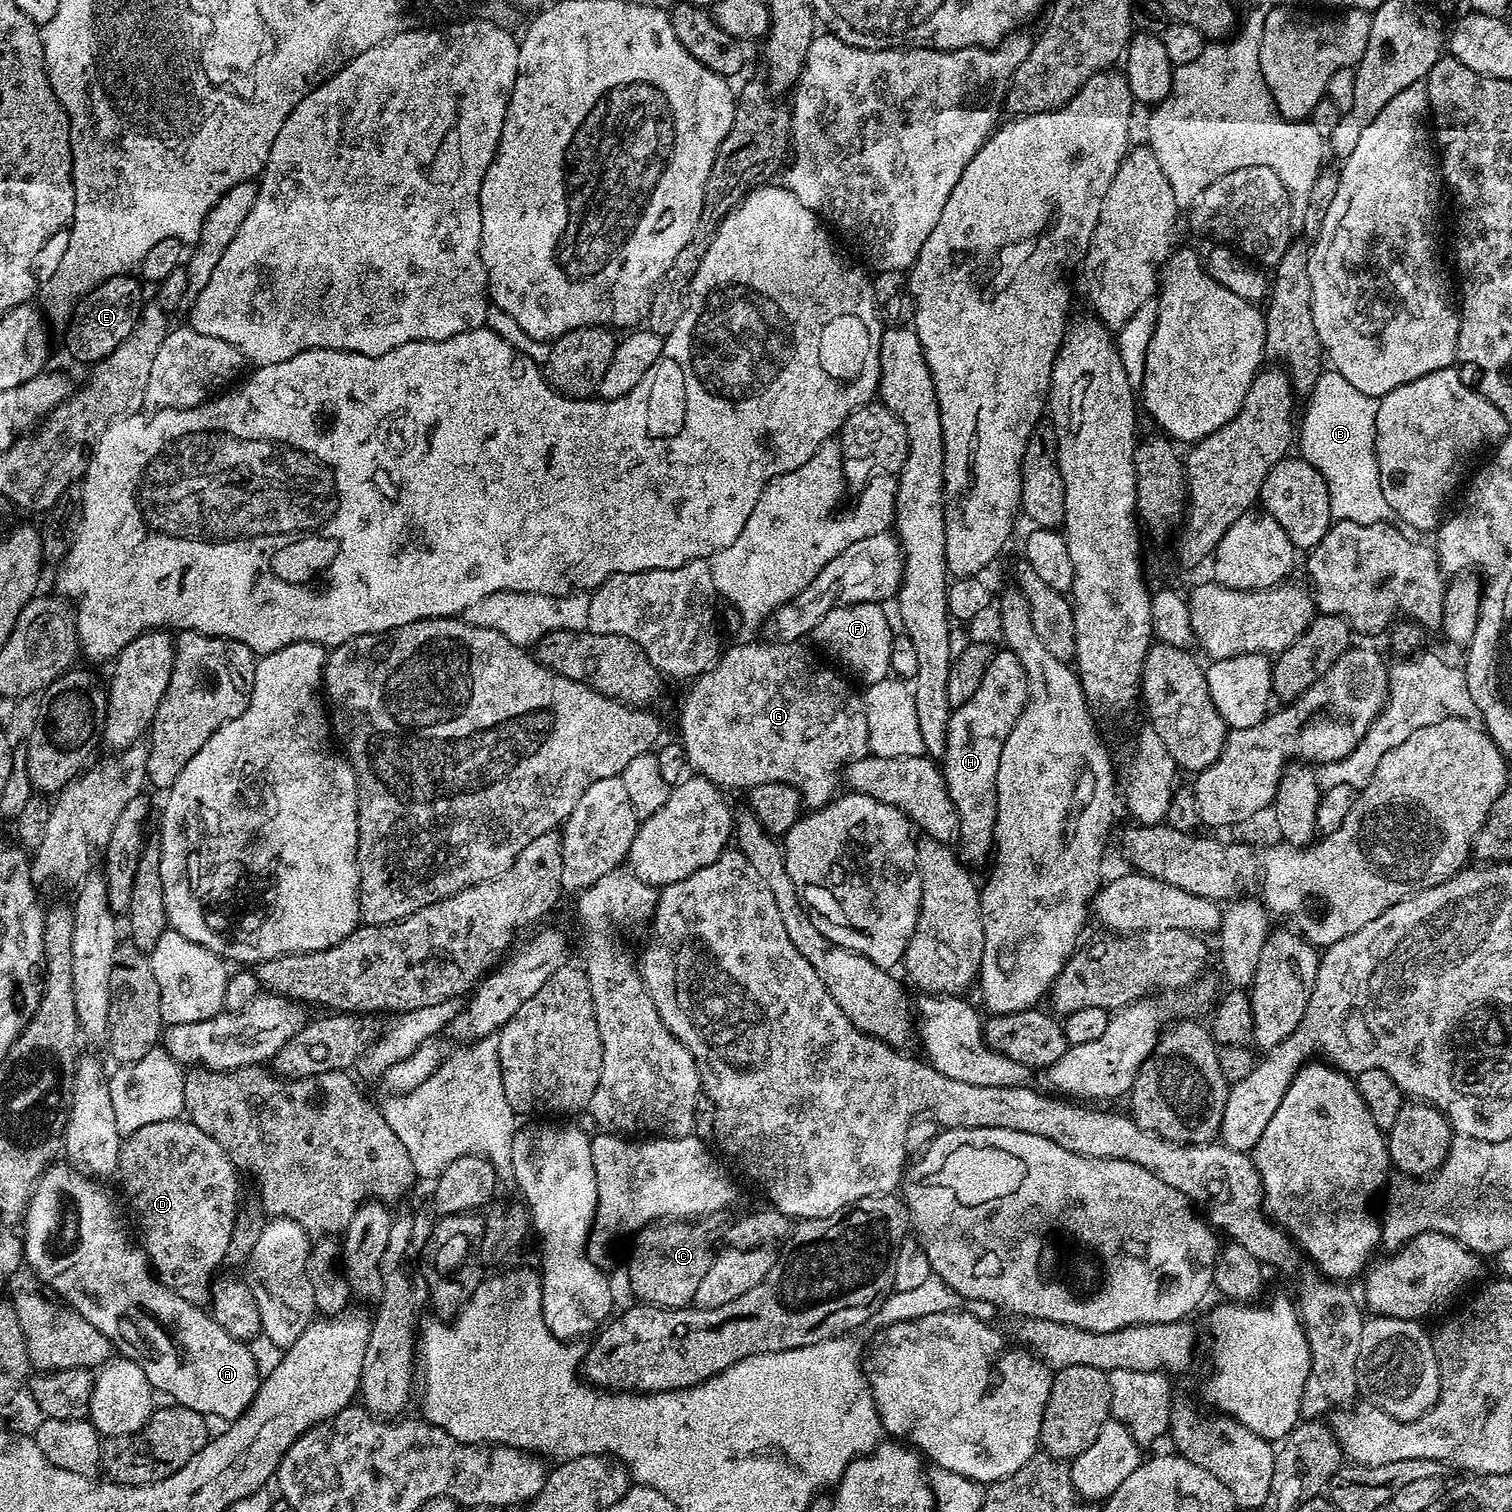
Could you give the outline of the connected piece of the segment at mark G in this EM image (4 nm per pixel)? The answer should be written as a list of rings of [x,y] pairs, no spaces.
[[[767,642],[768,644],[736,644],[732,649],[725,651],[715,664],[691,681],[692,689],[684,696],[684,705],[680,708],[680,735],[678,740],[685,748],[685,756],[688,759],[687,767],[695,775],[704,776],[710,783],[717,784],[722,790],[728,788],[743,788],[749,790],[759,784],[776,782],[788,783],[800,791],[803,807],[808,810],[824,808],[836,799],[838,789],[842,784],[842,773],[845,768],[856,759],[862,759],[869,755],[868,751],[868,727],[866,726],[866,710],[864,709],[864,697],[859,691],[855,692],[839,671],[831,672],[825,661],[811,647],[803,648],[800,642]]]

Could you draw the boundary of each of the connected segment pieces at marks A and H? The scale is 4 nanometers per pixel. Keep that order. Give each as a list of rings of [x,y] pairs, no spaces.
[[[53,1163],[46,1173],[48,1200],[33,1198],[28,1202],[22,1221],[27,1267],[32,1267],[37,1278],[49,1284],[67,1307],[82,1314],[90,1326],[106,1334],[121,1357],[142,1366],[150,1386],[157,1393],[165,1392],[172,1399],[169,1401],[200,1412],[205,1418],[221,1416],[224,1422],[238,1419],[256,1397],[262,1381],[256,1356],[248,1349],[251,1347],[245,1341],[230,1338],[230,1334],[218,1326],[211,1311],[186,1302],[186,1298],[167,1288],[148,1263],[148,1253],[128,1237],[126,1229],[120,1228],[120,1212],[111,1194],[100,1185],[103,1183],[71,1163],[60,1163]]]
[[[1001,650],[993,655],[991,662],[986,666],[986,674],[982,674],[982,682],[978,690],[974,690],[974,698],[970,698],[970,702],[966,702],[952,713],[948,727],[948,746],[942,757],[942,771],[945,785],[960,819],[958,852],[961,857],[988,858],[993,855],[996,834],[996,779],[1002,758],[1002,746],[1006,746],[1006,738],[1010,738],[1010,730],[1014,730],[1014,722],[1018,722],[1027,701],[1028,679],[1022,662],[1018,662],[1018,654]]]

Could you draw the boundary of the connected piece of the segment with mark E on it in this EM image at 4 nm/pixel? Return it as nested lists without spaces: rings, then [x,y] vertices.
[[[135,275],[115,276],[80,299],[78,306],[72,311],[67,328],[62,332],[69,354],[78,363],[91,366],[118,350],[120,343],[128,337],[130,330],[134,330],[136,321],[140,318],[140,286],[141,281]]]

